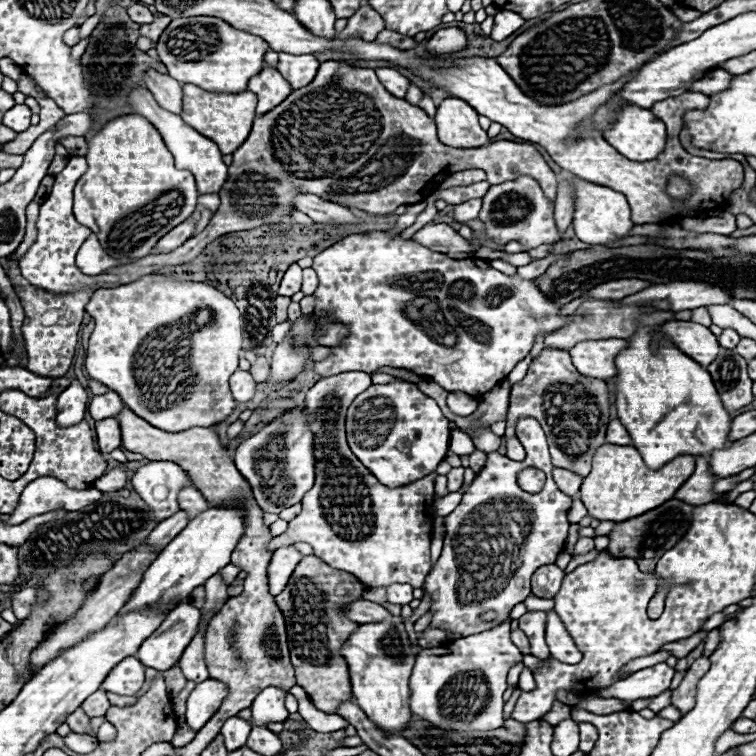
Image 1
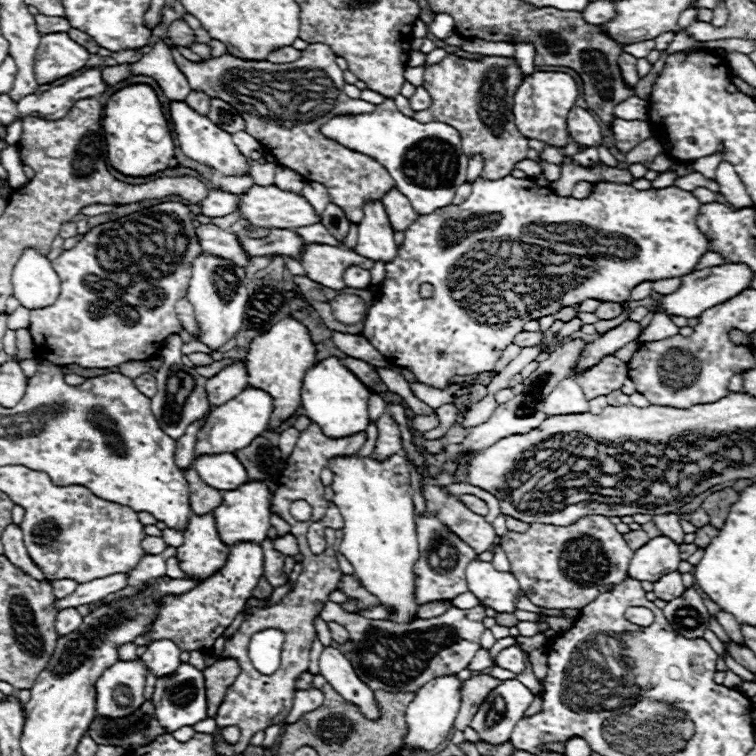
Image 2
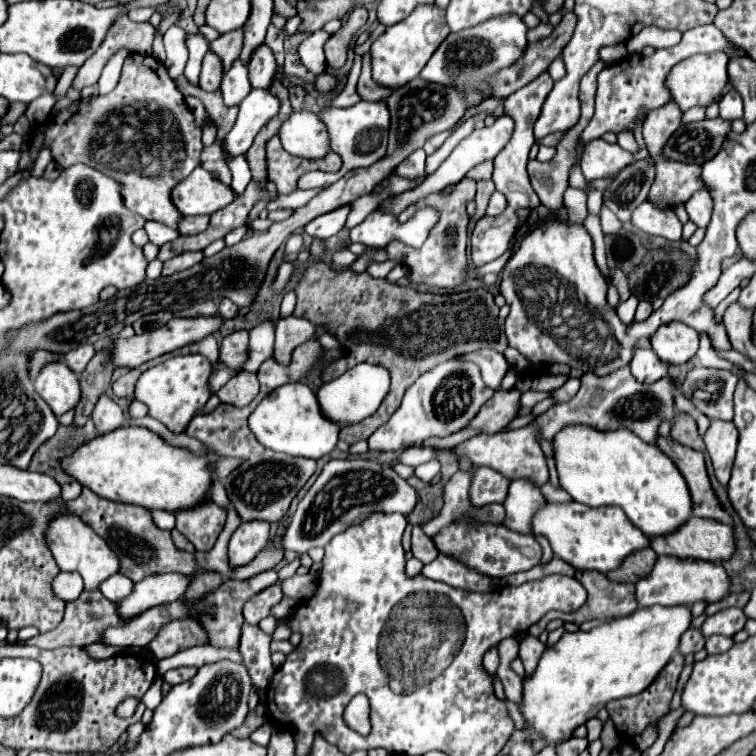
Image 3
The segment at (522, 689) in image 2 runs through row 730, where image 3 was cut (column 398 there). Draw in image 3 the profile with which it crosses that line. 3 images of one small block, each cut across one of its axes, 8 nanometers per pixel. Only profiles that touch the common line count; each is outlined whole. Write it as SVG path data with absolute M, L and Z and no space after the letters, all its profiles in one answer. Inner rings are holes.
M364 458L330 460L324 464L322 474L316 478L312 488L300 500L294 516L290 518L284 534L284 548L304 554L314 546L326 546L336 534L348 526L364 520L372 512L400 512L408 514L416 506L414 488L400 478L392 468Z

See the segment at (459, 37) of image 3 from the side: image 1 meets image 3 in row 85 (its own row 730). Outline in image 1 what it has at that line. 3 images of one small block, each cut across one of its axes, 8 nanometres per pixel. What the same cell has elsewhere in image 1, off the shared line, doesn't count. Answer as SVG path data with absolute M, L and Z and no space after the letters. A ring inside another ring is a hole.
M506 620L500 626L488 630L488 632L480 632L468 638L460 638L454 640L446 646L440 648L422 648L416 656L416 666L412 670L410 676L410 710L420 716L422 720L430 722L436 728L442 730L454 730L454 732L464 732L464 730L496 730L500 726L504 726L504 718L502 718L502 706L504 706L504 690L508 688L506 678L508 678L508 670L514 662L522 660L522 652L512 644L510 640L510 622Z

